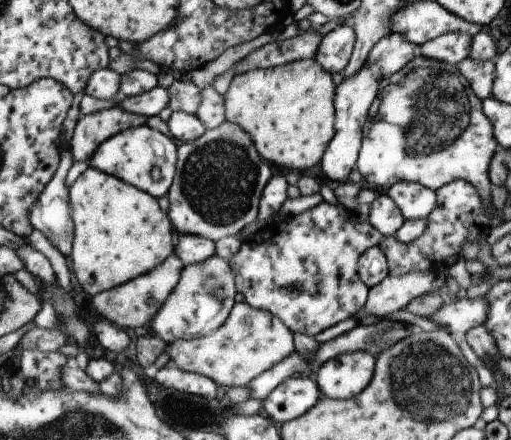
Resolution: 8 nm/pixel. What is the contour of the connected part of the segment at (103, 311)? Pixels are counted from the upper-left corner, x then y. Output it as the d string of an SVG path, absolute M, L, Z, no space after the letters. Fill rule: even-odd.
M171 227L171 237L173 237L173 251L151 271L92 296L91 305L99 317L105 318L121 329L135 329L135 327L141 327L145 323L149 324L150 319L157 313L165 298L175 287L183 267L180 259L175 255L179 235L173 227Z

